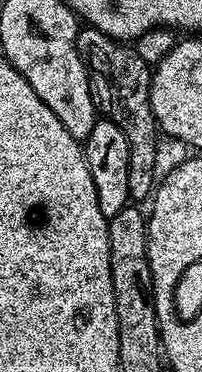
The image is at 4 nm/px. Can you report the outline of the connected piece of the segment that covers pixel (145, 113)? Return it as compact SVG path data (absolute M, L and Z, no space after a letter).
M84 26L79 29L77 34L77 50L85 64L85 70L88 71L89 90L92 92L93 102L99 115L103 119L114 122L114 126L118 126L118 130L122 130L122 134L126 134L126 138L130 142L130 190L128 191L128 199L132 202L140 202L136 200L145 199L144 201L147 201L153 195L158 183L158 175L156 176L156 136L158 137L158 129L150 106L153 69L132 48L135 47L119 40L111 40L109 36L102 34L96 28Z

